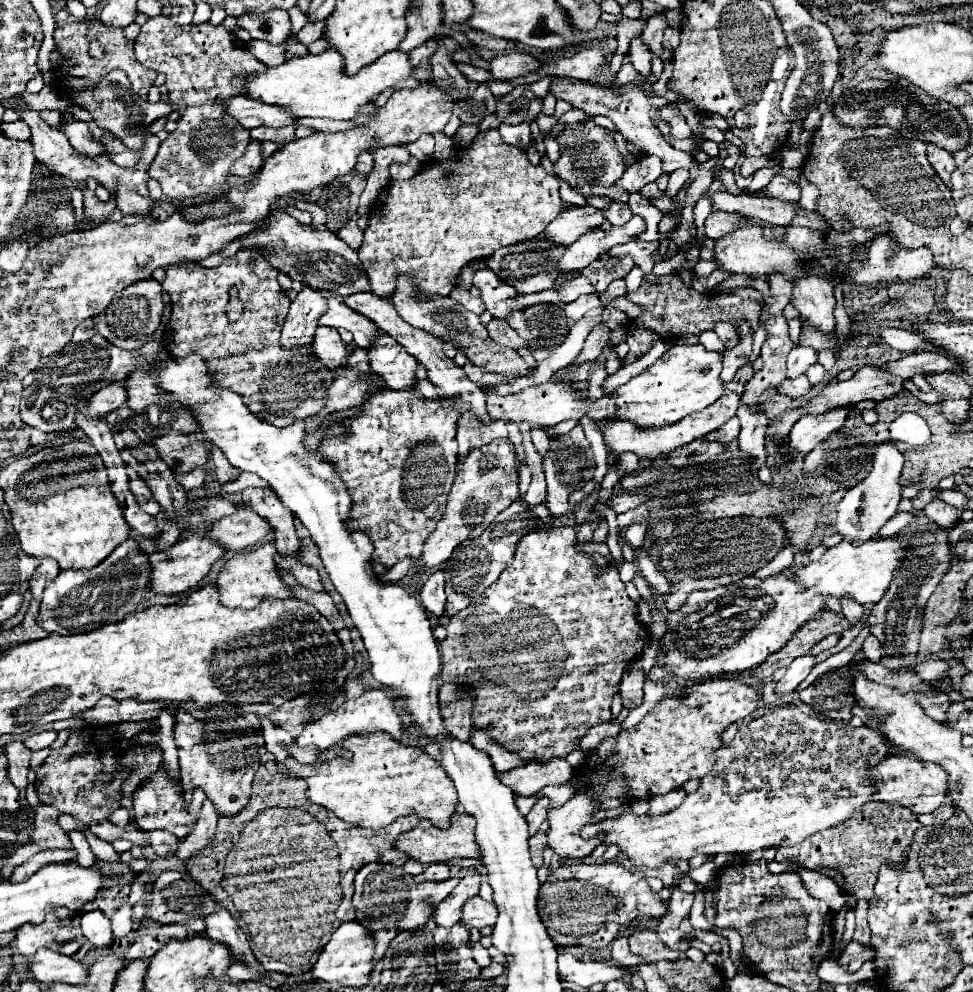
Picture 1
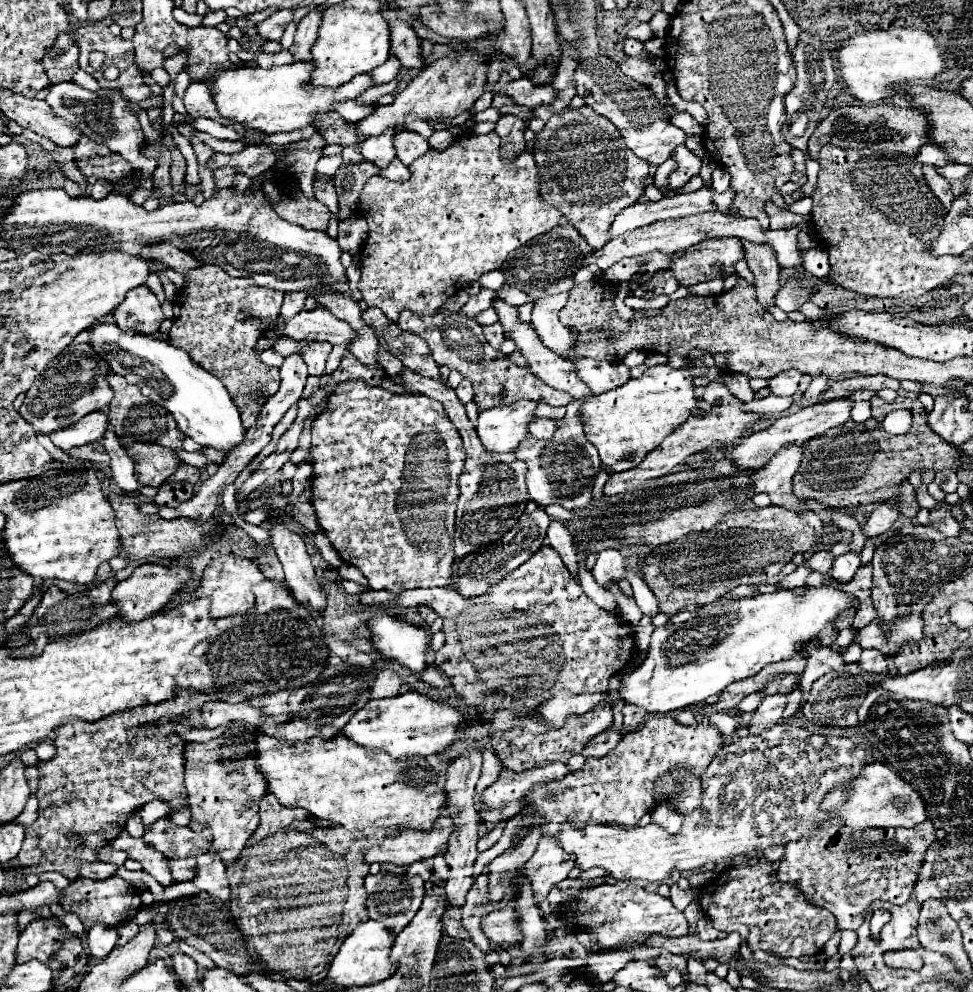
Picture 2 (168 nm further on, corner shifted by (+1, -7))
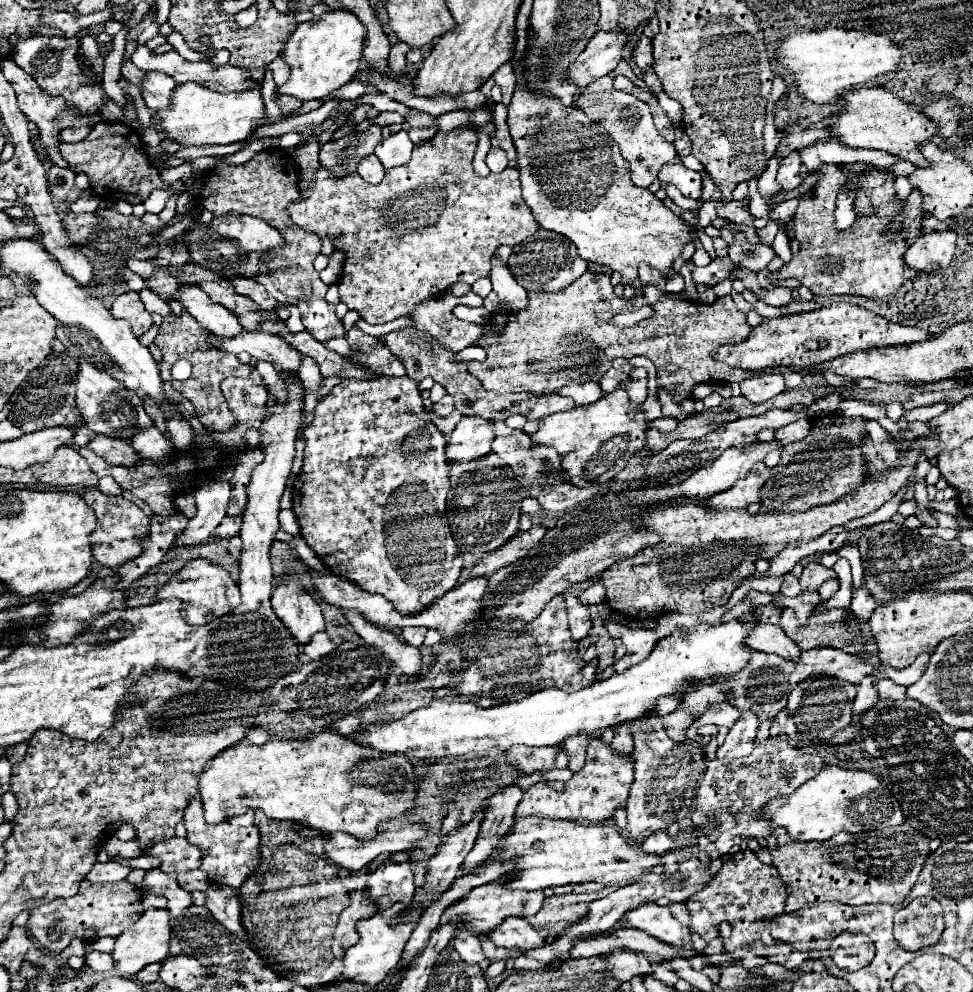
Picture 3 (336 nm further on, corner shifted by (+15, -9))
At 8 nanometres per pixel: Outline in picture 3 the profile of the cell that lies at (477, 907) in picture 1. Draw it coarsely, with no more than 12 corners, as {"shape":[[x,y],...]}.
{"shape":[[520,916],[504,918],[488,938],[504,948],[536,948],[544,934]]}

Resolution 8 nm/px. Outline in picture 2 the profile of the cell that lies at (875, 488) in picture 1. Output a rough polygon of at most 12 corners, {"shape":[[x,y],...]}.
{"shape":[[860,554],[838,556],[832,566],[836,582],[850,582],[860,568]]}

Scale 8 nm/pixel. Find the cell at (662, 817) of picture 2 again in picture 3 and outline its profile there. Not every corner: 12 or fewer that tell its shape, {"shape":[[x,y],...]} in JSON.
{"shape":[[658,830],[644,838],[642,850],[660,852],[674,846],[672,838]]}

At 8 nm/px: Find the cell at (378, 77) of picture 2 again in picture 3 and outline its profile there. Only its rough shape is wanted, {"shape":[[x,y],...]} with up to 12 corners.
{"shape":[[360,80],[344,84],[334,90],[330,98],[358,100],[366,94],[366,84]]}

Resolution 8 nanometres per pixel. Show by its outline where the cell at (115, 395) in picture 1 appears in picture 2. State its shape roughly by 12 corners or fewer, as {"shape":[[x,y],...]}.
{"shape":[[104,412],[50,432],[62,450],[100,440],[110,424]]}

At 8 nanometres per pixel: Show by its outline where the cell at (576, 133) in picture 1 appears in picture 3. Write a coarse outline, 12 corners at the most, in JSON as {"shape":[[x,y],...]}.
{"shape":[[528,88],[508,104],[526,204],[584,260],[668,276],[694,232],[634,186],[602,126]]}

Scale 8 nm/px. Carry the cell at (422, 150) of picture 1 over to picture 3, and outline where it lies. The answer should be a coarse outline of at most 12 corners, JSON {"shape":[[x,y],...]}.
{"shape":[[408,132],[390,134],[374,154],[384,168],[408,162],[414,142]]}

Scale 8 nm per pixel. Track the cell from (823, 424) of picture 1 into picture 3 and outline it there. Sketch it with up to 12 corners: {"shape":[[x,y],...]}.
{"shape":[[758,462],[740,482],[708,498],[716,510],[760,502],[771,469]]}

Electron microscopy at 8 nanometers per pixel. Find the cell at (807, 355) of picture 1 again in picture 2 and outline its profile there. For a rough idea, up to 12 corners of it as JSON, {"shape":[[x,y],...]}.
{"shape":[[786,370],[768,380],[774,396],[792,396],[802,374]]}

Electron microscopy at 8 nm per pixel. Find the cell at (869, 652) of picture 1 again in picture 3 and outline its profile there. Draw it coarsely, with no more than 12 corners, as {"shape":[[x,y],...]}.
{"shape":[[864,676],[854,698],[854,714],[878,700],[876,678]]}

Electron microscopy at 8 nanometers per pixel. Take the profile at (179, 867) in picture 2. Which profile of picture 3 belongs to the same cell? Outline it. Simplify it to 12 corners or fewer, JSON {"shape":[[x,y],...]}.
{"shape":[[202,870],[180,874],[186,892],[206,890],[210,882]]}

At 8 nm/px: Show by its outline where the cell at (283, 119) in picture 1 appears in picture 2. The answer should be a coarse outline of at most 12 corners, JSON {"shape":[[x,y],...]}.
{"shape":[[190,82],[182,100],[194,118],[210,118],[236,132],[242,124],[222,120],[210,98],[210,88]]}

